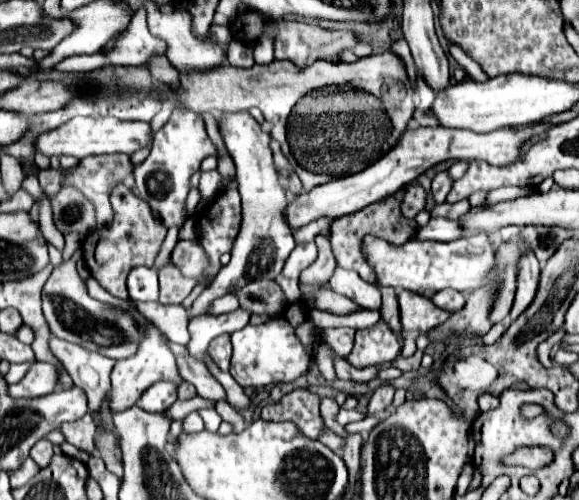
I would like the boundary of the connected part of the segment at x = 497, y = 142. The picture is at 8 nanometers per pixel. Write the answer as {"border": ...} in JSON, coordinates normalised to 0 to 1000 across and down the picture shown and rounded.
{"border":[[[948,250],[907,258],[896,266],[889,266],[886,258],[876,258],[876,254],[848,262],[848,266],[817,266],[817,262],[803,262],[803,258],[769,258],[769,254],[699,258],[699,266],[689,274],[686,294],[675,294],[668,302],[668,310],[661,310],[661,318],[655,318],[655,326],[641,326],[627,342],[610,346],[603,354],[575,358],[561,370],[544,374],[537,386],[520,386],[513,398],[499,402],[496,442],[506,458],[516,458],[516,454],[530,450],[534,442],[544,442],[558,430],[582,438],[589,430],[613,426],[648,402],[665,398],[668,390],[679,390],[686,378],[693,378],[696,370],[706,370],[713,358],[720,358],[741,334],[748,334],[762,322],[772,322],[772,318],[786,318],[786,322],[789,318],[803,318],[803,322],[834,318],[848,330],[879,330],[893,318],[900,286],[907,278],[914,278],[917,270],[938,266],[941,258],[948,258]]]}

